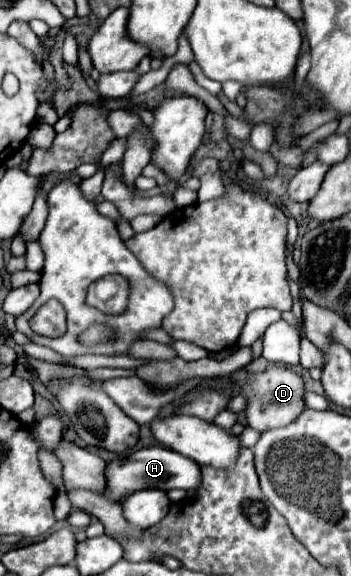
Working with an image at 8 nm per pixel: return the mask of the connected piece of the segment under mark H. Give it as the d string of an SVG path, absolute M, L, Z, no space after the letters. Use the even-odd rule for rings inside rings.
M154 445L154 447L144 447L140 451L132 451L126 457L116 457L108 461L106 471L104 471L104 481L106 481L104 495L114 501L120 501L142 489L160 489L160 491L186 489L190 491L200 485L200 465L180 453Z

